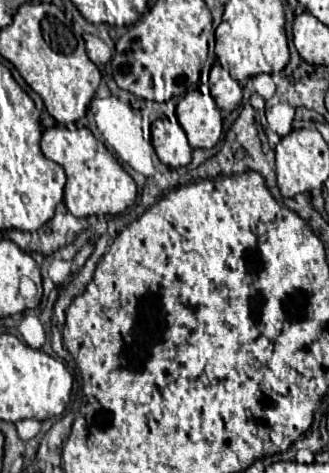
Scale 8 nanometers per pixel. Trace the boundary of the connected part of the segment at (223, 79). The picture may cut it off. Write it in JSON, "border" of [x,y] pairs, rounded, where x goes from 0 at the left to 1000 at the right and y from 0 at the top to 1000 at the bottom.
{"border":[[[650,135],[635,159],[638,195],[669,235],[699,239],[733,220],[739,188],[696,150]]]}

